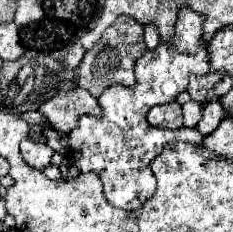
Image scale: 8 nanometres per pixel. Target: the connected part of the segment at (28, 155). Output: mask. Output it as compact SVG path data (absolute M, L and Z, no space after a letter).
M23 140L21 156L29 166L33 166L37 170L43 170L51 160L53 150L49 146L45 146L45 144L35 144L33 140Z

